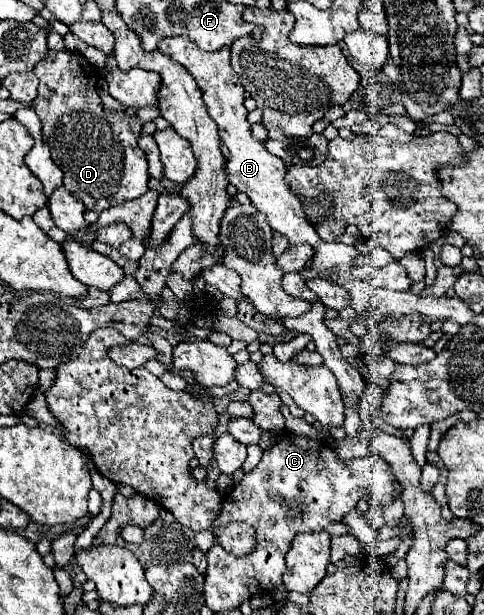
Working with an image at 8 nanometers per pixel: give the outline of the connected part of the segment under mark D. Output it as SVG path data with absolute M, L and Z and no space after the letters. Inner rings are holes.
M48 50L46 58L36 66L34 74L38 76L38 94L34 98L34 112L42 120L42 136L48 142L52 160L64 172L64 188L80 200L86 210L102 212L110 206L116 206L126 200L134 200L148 190L148 162L144 152L138 148L138 136L142 122L136 116L124 112L108 110L96 94L96 68L78 52Z

